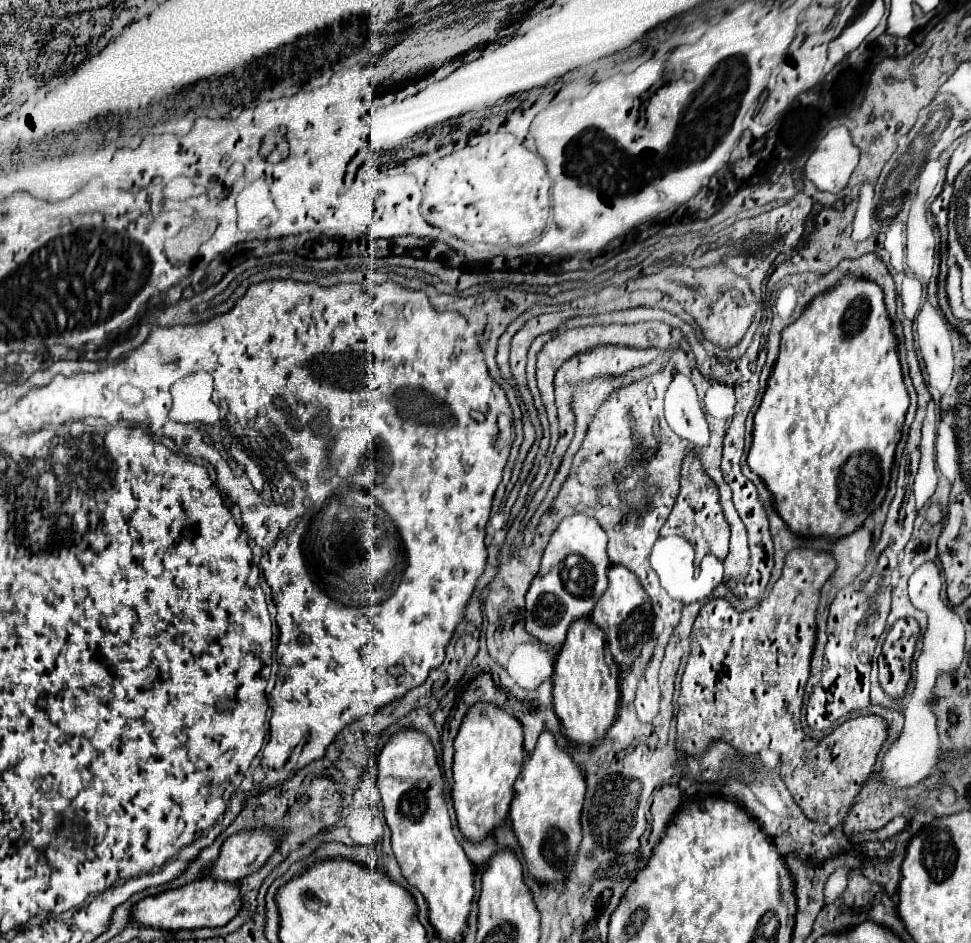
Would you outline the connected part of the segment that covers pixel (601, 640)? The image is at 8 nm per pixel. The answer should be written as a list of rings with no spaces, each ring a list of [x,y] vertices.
[[[588,618],[574,620],[554,664],[554,712],[574,744],[596,744],[612,726],[618,710],[618,666],[608,650],[606,634]]]

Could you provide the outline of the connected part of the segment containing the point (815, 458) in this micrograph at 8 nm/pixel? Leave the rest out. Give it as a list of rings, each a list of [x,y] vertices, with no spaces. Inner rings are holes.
[[[844,274],[836,286],[818,294],[804,308],[800,318],[784,328],[778,360],[776,360],[774,370],[768,378],[768,386],[762,396],[760,408],[754,416],[754,440],[752,440],[752,448],[748,454],[748,466],[754,474],[758,474],[768,484],[768,490],[772,492],[772,496],[776,500],[776,510],[780,512],[780,518],[788,524],[788,528],[794,534],[828,536],[828,538],[846,536],[848,532],[854,532],[856,526],[862,526],[866,522],[866,518],[882,504],[886,490],[888,490],[888,482],[890,482],[890,468],[894,462],[894,450],[896,450],[896,444],[900,442],[902,422],[904,422],[904,416],[906,416],[906,410],[910,404],[904,382],[902,382],[902,368],[898,362],[896,346],[898,346],[898,342],[892,332],[890,318],[888,318],[888,312],[884,306],[882,288],[878,284],[874,284],[872,280],[856,278],[852,274]]]

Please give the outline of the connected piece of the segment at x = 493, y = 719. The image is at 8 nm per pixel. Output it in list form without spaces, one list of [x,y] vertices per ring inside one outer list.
[[[478,702],[468,708],[454,740],[452,800],[462,836],[478,842],[506,820],[514,792],[512,786],[520,774],[522,762],[522,724],[496,704]]]

